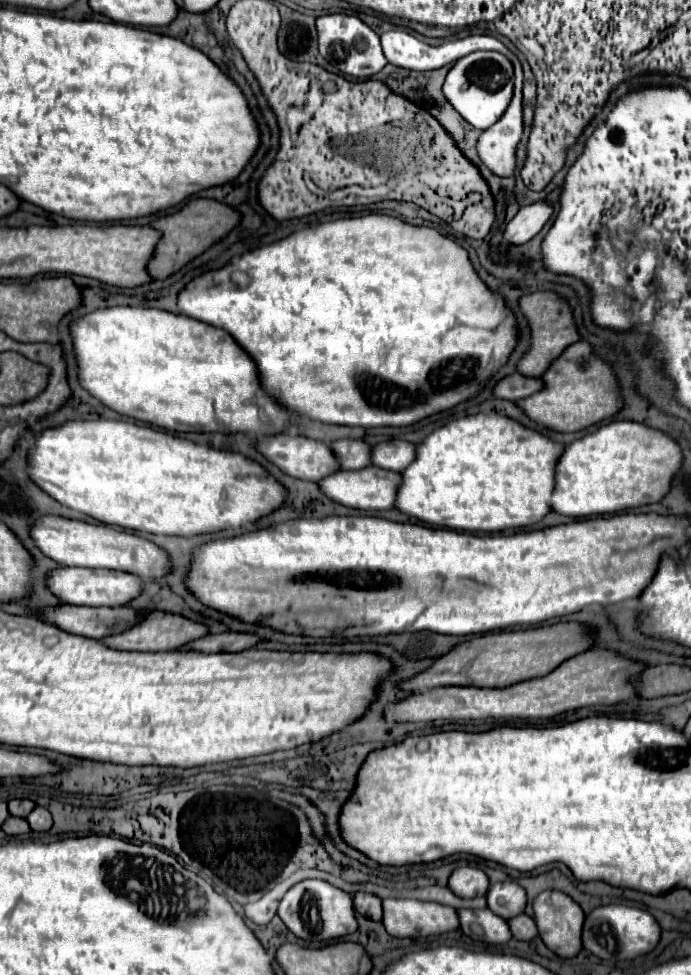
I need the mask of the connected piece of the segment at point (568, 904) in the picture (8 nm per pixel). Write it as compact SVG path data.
M542 891L532 901L534 921L544 945L560 957L574 957L580 947L584 911L562 891Z

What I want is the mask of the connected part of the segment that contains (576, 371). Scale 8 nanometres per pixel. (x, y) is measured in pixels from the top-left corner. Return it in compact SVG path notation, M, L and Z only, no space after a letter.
M574 343L564 349L560 357L556 357L546 373L540 377L544 387L536 391L534 395L516 401L516 405L538 425L558 431L558 433L570 433L580 431L584 427L590 427L592 423L598 423L610 415L614 415L620 407L620 395L616 391L614 373L610 367L602 361L598 361L592 355L592 349L588 343Z

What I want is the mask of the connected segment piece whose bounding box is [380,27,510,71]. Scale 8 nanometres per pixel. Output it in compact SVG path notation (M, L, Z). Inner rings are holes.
M393 28L380 35L382 39L382 49L384 55L388 59L388 63L396 65L396 67L406 67L406 69L414 69L414 71L430 71L430 69L440 69L444 65L450 65L454 61L458 61L460 57L472 53L472 51L480 51L480 49L488 49L488 51L500 51L504 55L510 55L510 51L496 39L490 35L470 35L462 39L455 39L444 42L441 45L428 45L423 40L413 35L411 32L403 28Z

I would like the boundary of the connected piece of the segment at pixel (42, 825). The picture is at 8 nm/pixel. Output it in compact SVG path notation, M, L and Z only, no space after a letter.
M36 807L36 809L26 817L26 821L30 823L30 827L32 827L34 831L48 831L48 829L52 827L52 815L50 815L50 811L44 809L44 807Z

